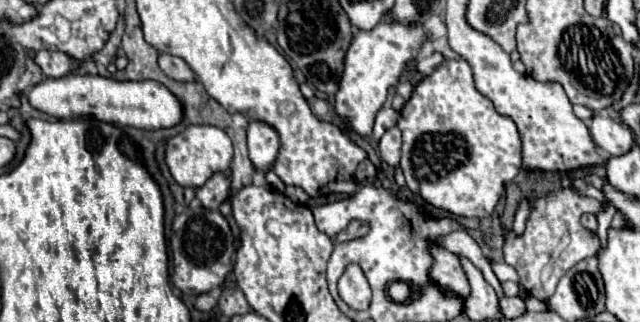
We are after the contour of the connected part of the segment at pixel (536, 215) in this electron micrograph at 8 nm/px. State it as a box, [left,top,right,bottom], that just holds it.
[504,188,600,302]

